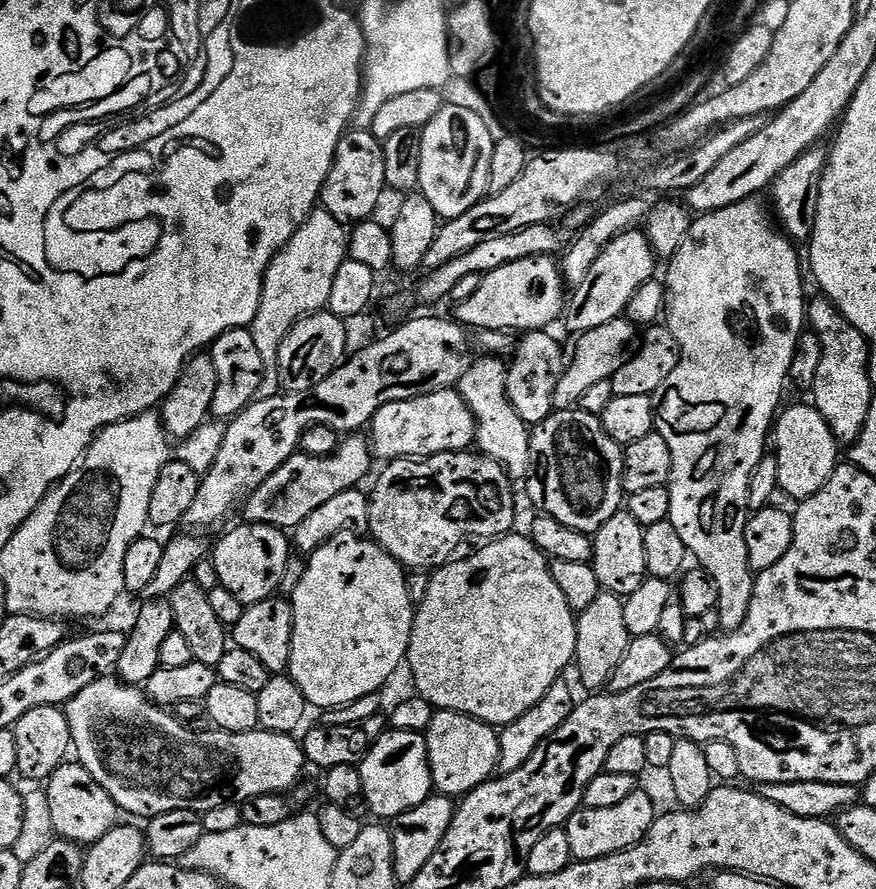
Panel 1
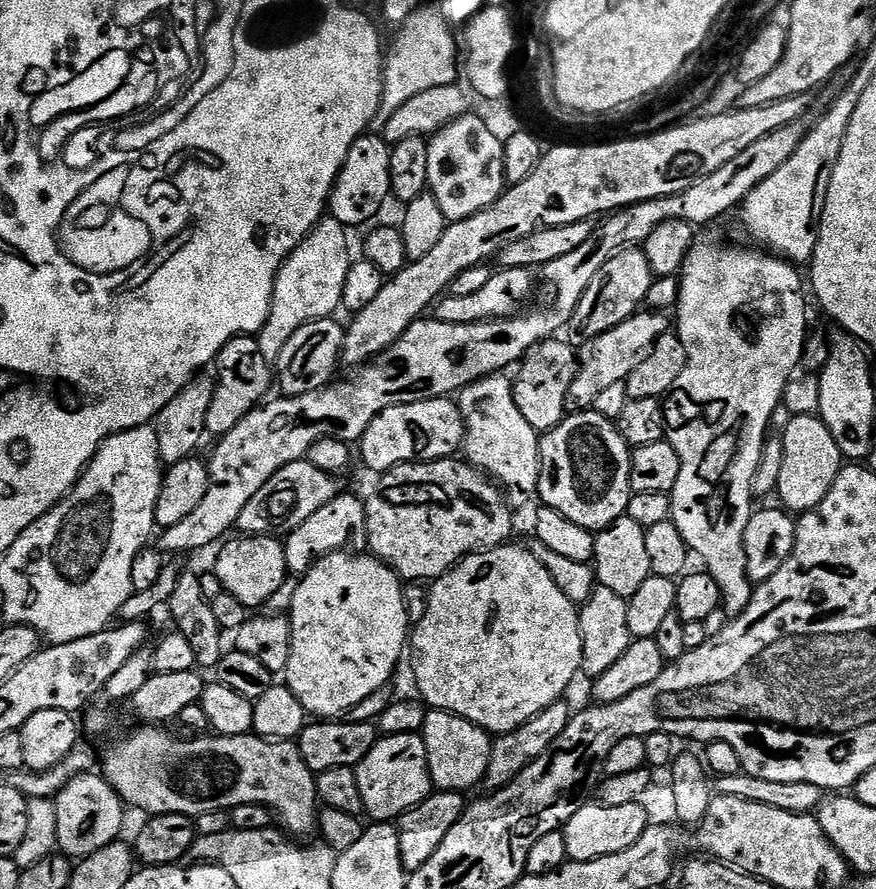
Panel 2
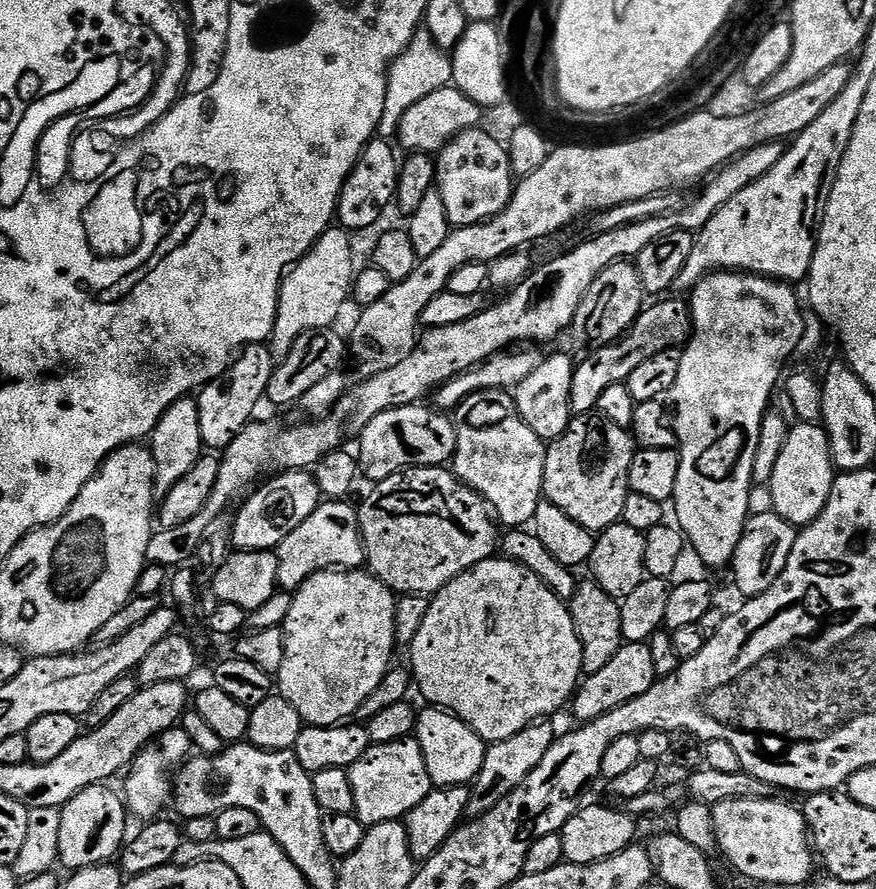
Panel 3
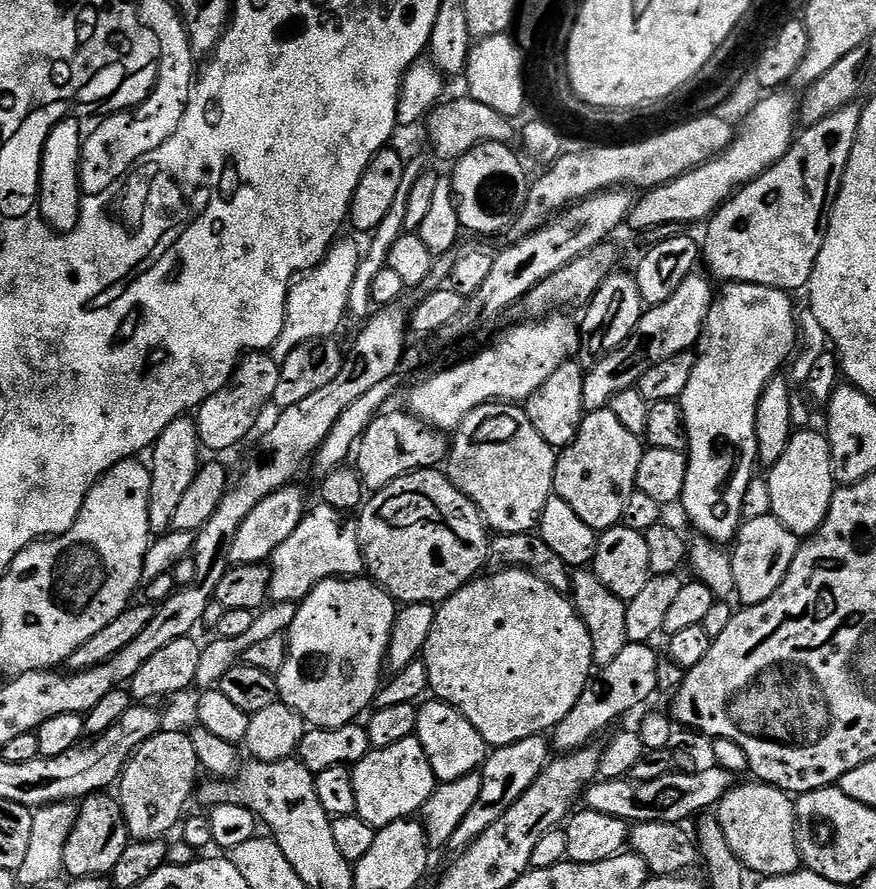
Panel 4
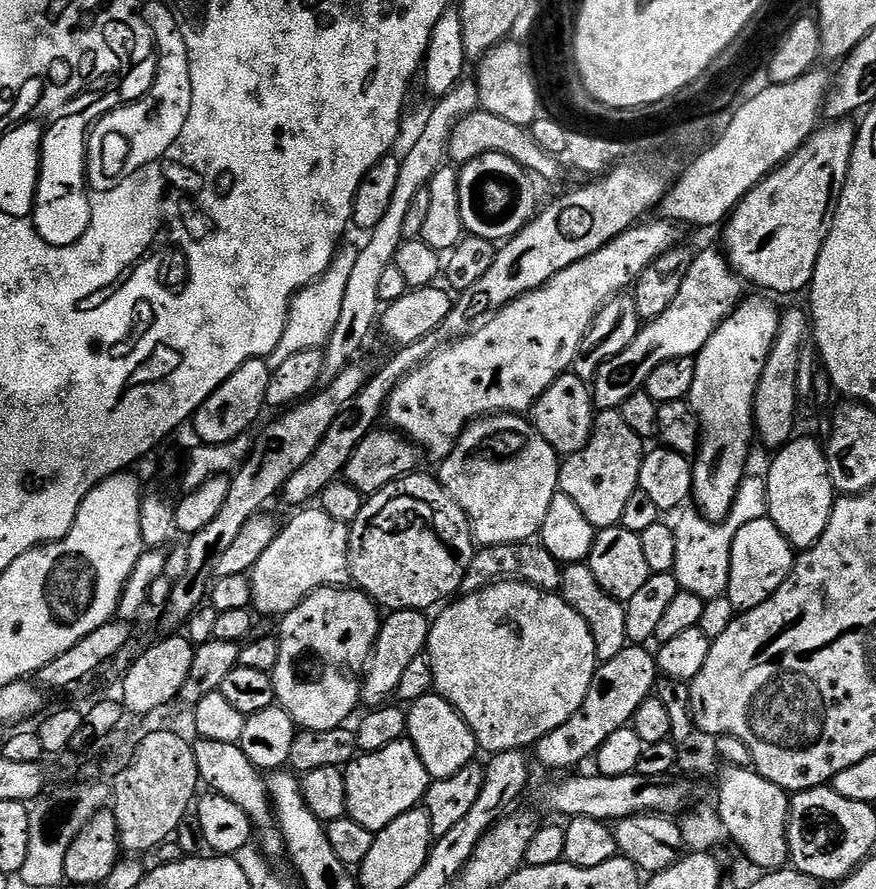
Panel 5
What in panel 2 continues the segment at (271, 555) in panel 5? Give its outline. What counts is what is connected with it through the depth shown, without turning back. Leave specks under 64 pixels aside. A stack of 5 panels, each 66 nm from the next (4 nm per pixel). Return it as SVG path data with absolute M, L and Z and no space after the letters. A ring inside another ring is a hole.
M337 494L322 510L314 510L302 526L298 526L287 533L283 541L284 553L286 554L286 566L289 573L303 574L312 569L324 556L332 552L339 552L347 549L349 545L353 549L360 550L366 544L366 521L364 519L365 501L356 496L344 496ZM288 539L288 540L287 540ZM352 543L352 544L348 544ZM361 547L361 548L360 548Z

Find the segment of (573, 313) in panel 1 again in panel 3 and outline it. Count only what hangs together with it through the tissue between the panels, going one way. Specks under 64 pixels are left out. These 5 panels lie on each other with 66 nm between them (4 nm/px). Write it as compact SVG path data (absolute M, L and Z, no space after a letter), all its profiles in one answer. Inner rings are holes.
M625 261L612 264L594 280L594 285L590 286L590 290L579 304L578 313L575 314L570 329L571 335L574 334L586 348L594 350L613 344L631 328L643 311L645 302L646 293L635 265Z

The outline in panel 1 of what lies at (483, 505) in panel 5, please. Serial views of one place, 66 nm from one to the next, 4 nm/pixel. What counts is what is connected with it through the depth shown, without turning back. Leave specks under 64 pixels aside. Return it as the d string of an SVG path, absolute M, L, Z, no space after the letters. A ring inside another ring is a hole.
M484 354L481 357L481 360L480 357L473 359L470 370L462 374L458 385L461 398L466 406L470 406L476 419L475 447L503 466L513 481L520 482L527 477L530 466L530 428L518 414L518 410L514 410L508 397L508 364L498 356Z

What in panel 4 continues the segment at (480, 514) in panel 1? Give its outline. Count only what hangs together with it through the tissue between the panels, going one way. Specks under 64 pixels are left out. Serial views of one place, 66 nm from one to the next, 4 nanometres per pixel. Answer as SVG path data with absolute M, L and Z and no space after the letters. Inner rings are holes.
M436 468L407 472L385 488L373 491L359 509L359 516L355 526L367 575L401 605L439 605L451 598L463 584L475 580L487 565L490 532L480 517L480 509L449 482L443 471Z

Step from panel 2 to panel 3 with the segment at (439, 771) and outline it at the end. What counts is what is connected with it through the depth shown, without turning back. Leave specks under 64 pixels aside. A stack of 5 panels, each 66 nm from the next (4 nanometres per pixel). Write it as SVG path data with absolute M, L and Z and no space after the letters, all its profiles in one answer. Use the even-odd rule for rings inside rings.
M428 706L425 707L425 709L425 712L421 711L416 717L416 731L414 733L414 739L417 740L420 744L420 749L422 750L422 758L426 758L426 770L430 774L433 785L438 788L454 788L457 786L471 785L473 781L475 781L478 770L482 770L482 758L484 757L484 750L486 747L485 740L483 740L483 738L481 738L481 736L478 735L478 733L475 732L475 730L473 730L466 722L459 720L453 712L446 712L444 709L435 706Z

